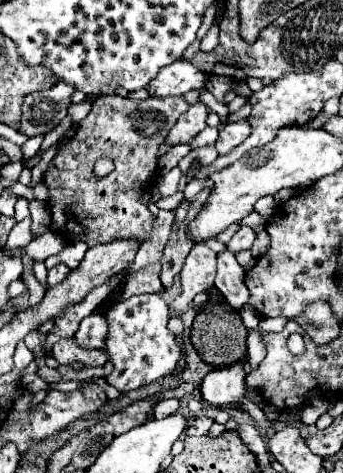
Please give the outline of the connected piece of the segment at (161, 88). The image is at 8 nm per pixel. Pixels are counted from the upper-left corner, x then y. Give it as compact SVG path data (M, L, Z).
M179 59L161 69L161 73L157 73L157 77L147 87L147 91L151 93L151 97L179 97L187 91L201 89L205 81L205 73L201 73L193 63Z

